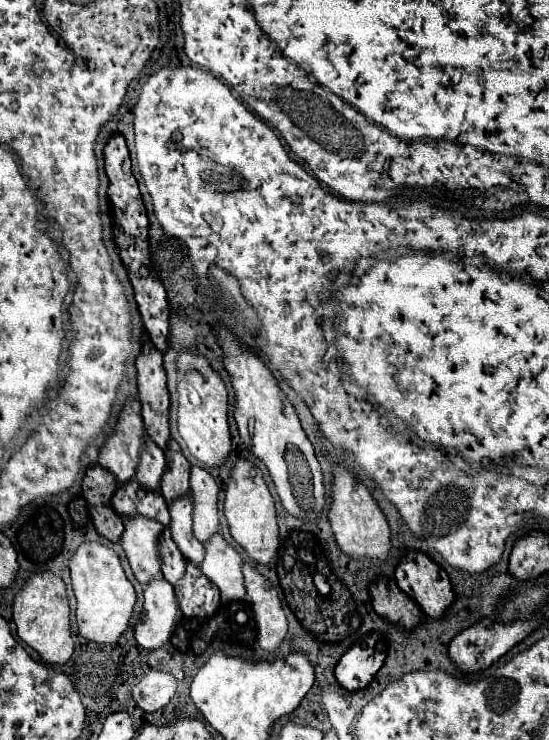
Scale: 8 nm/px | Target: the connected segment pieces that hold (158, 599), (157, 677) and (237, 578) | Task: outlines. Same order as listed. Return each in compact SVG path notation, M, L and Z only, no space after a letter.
M157 577L147 583L143 613L135 623L135 639L143 649L157 649L171 637L177 623L179 603L173 587Z
M151 669L135 687L133 699L145 713L161 711L175 695L177 679L167 671Z
M213 533L207 539L205 559L201 567L205 567L205 575L209 577L209 581L219 587L223 601L245 597L241 565L243 561L239 553L223 539L221 533Z

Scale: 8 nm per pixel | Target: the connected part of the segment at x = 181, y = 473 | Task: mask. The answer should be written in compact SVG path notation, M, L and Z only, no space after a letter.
M171 439L167 443L165 459L167 459L167 467L161 477L159 491L167 499L167 503L171 503L175 497L189 495L189 467L191 465L185 459L185 455L175 439Z

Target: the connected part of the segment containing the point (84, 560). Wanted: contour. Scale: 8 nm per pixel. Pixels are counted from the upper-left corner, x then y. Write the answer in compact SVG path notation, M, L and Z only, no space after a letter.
M81 543L69 561L71 585L77 599L77 625L79 633L95 643L117 643L121 633L127 629L133 605L135 589L125 577L125 571L119 563L119 557L113 549L101 543Z

